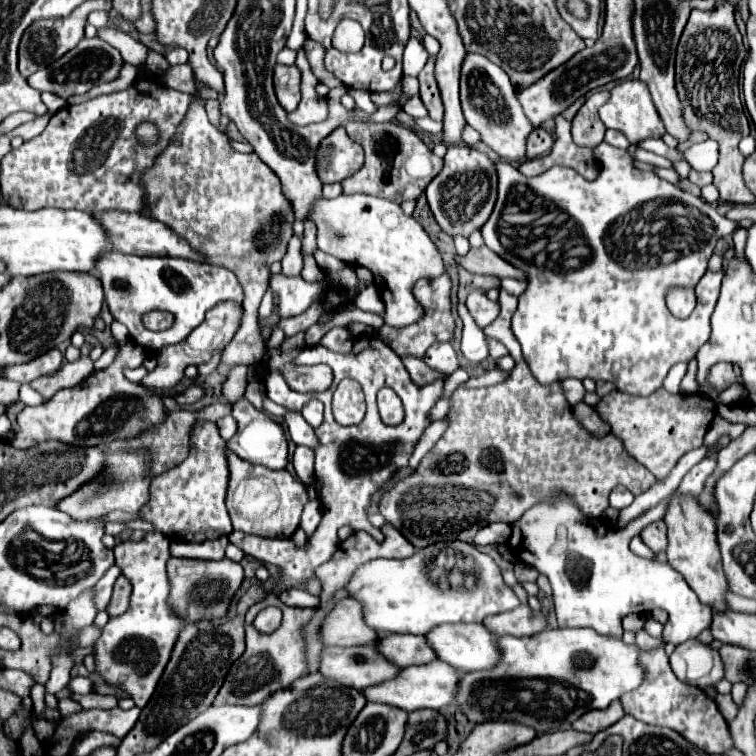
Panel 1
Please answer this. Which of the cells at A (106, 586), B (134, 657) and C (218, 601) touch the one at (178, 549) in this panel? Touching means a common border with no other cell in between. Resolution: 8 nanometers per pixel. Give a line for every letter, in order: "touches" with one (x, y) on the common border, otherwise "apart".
A: apart
B: touches (170, 548)
C: touches (198, 558)

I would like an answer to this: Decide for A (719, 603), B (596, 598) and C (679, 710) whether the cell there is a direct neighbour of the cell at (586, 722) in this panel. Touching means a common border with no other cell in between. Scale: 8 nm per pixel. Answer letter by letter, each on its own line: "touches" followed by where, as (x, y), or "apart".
A: apart
B: apart
C: touches (622, 707)

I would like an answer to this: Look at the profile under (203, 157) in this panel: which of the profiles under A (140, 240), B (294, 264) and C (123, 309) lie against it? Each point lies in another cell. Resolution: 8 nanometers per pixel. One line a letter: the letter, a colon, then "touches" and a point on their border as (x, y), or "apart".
A: touches (179, 235)
B: touches (287, 247)
C: touches (234, 275)

